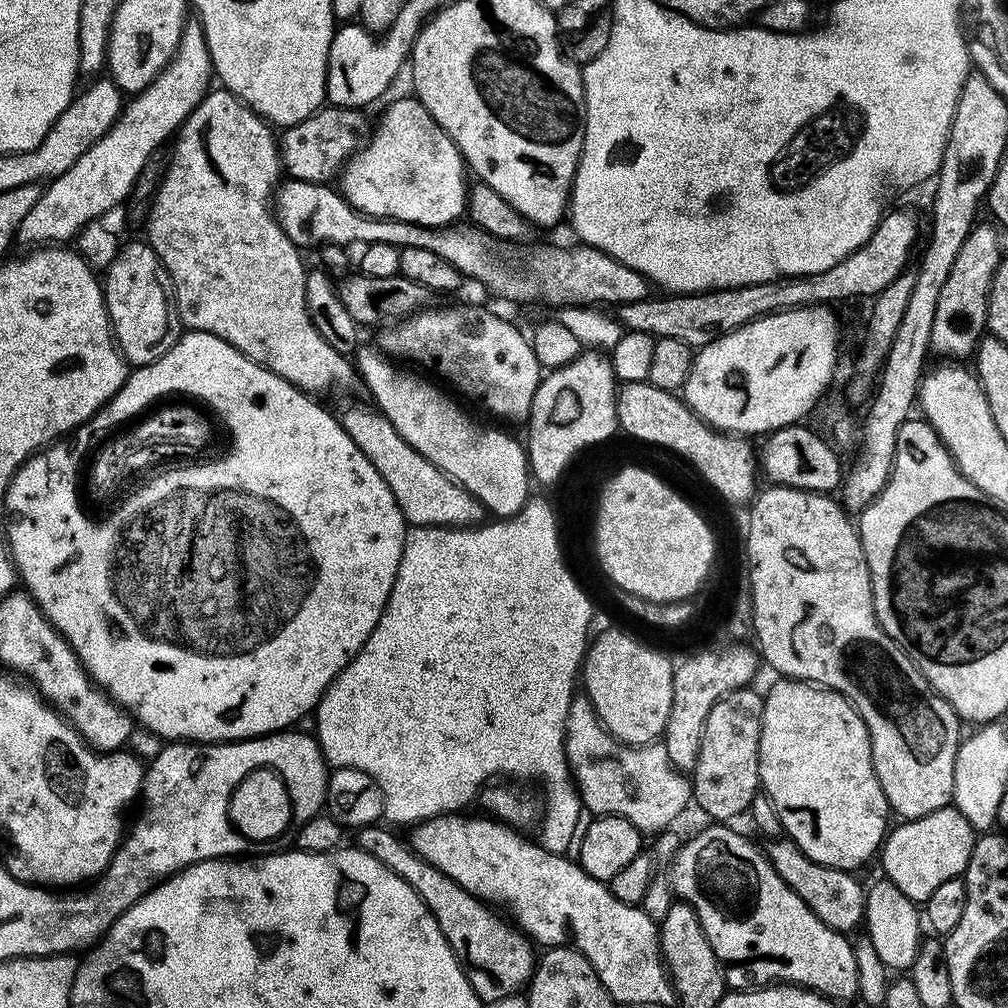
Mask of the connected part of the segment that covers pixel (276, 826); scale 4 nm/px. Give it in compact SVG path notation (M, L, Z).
M256 764L256 768L248 768L248 772L244 772L244 776L236 780L236 784L232 784L228 800L224 800L224 820L228 820L228 832L232 832L236 840L240 840L240 858L249 854L285 851L290 844L289 833L304 825L300 816L296 816L296 796L292 796L292 784L288 784L288 776L284 776L284 772L276 768L276 764Z

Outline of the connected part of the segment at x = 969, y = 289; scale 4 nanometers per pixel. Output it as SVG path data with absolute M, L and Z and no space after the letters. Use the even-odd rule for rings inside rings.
M977 223L966 242L962 242L962 250L958 250L958 258L954 258L954 266L942 286L941 296L938 297L934 324L930 330L930 348L935 355L937 352L938 355L944 356L940 358L971 357L985 335L988 295L1002 255L999 236L1001 233L991 223L988 224Z

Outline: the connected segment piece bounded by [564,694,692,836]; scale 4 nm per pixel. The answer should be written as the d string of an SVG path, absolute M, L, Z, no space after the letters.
M586 694L573 697L570 713L567 715L564 735L567 762L571 767L579 790L581 805L594 816L622 816L627 818L643 835L654 834L672 823L692 800L691 779L675 769L670 762L663 741L649 744L623 746L613 739L597 716L593 704Z

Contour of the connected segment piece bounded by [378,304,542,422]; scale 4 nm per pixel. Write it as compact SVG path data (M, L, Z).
M456 304L453 308L432 308L433 306L425 307L419 312L412 313L406 320L400 321L400 323L393 325L392 327L385 327L379 334L380 342L378 342L378 348L384 356L389 358L395 358L397 361L413 360L416 364L421 364L424 368L429 368L432 372L437 372L442 379L448 384L453 384L460 392L465 392L472 400L477 400L482 407L488 412L493 412L496 416L501 416L504 420L520 420L520 422L527 421L528 411L532 409L532 399L534 394L538 390L542 379L542 369L538 358L534 358L534 350L527 335L523 336L518 329L512 324L507 324L500 316L495 316L492 312L487 312L484 308L467 308L464 304Z

